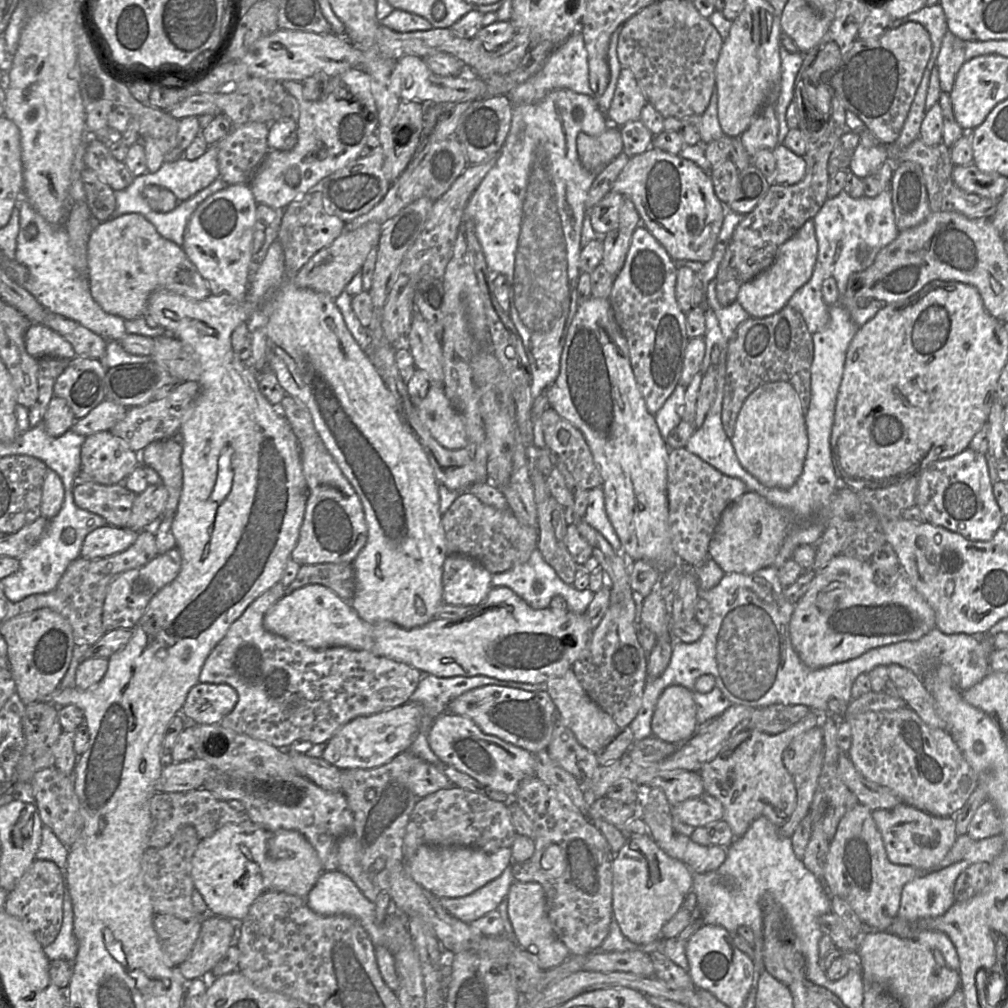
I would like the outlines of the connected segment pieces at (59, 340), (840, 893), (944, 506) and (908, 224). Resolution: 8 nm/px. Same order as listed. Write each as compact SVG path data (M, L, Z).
M31 324L25 333L27 352L40 359L56 357L72 359L76 356L72 345L60 334L42 324Z
M858 803L840 820L836 833L829 844L823 885L830 896L844 899L864 923L867 929L887 931L898 916L902 889L911 880L941 870L961 861L973 848L975 841L967 834L957 836L944 859L928 870L889 861L881 834L872 818L872 811Z
M969 447L947 459L938 460L918 475L916 506L925 521L957 532L972 541L988 541L1001 528L1005 517L993 494L985 454Z
M912 161L897 164L890 189L899 232L919 225L930 214L926 184L919 164Z

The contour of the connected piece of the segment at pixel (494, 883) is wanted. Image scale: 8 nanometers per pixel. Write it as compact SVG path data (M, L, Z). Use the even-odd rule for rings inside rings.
M512 865L503 873L473 893L459 898L439 898L441 906L452 916L464 923L471 923L498 908L508 895L513 883Z

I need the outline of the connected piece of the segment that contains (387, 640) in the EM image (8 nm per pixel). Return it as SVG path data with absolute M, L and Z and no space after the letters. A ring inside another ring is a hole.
M311 584L285 594L273 604L263 618L263 627L268 632L314 649L348 647L355 650L367 650L376 655L406 663L421 671L423 675L486 676L530 684L546 683L549 679L562 676L572 668L587 646L593 630L586 614L575 614L570 611L554 612L551 607L533 609L507 587L492 587L479 605L469 608L469 612L459 619L436 618L423 626L412 629L402 628L390 621L369 624L358 616L350 602L344 601L323 585Z

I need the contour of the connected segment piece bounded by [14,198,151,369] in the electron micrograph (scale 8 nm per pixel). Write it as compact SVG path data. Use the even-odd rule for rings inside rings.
M23 198L18 203L20 210L19 232L16 240L14 259L28 268L29 277L21 285L48 311L74 320L92 332L108 340L105 354L100 362L106 369L118 365L145 363L150 356L134 355L126 352L119 341L127 334L124 319L105 312L93 299L90 291L89 269L81 273L75 267L75 256L69 245L69 238L63 226L48 223ZM34 223L38 228L36 237L31 238L27 227Z

